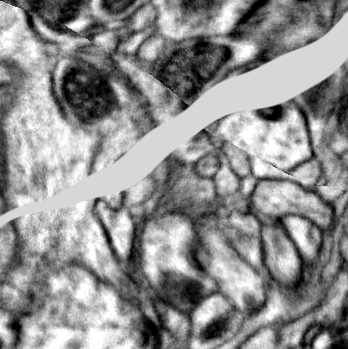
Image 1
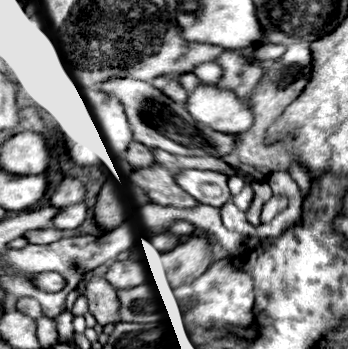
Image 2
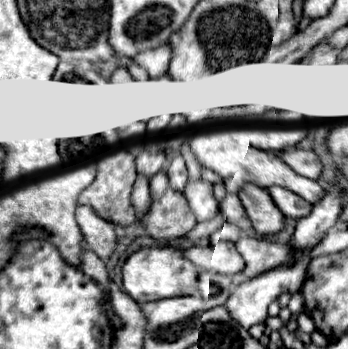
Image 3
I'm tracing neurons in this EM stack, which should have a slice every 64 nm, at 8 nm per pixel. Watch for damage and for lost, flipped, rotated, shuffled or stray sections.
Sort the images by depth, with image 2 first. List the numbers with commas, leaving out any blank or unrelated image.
2, 3, 1

